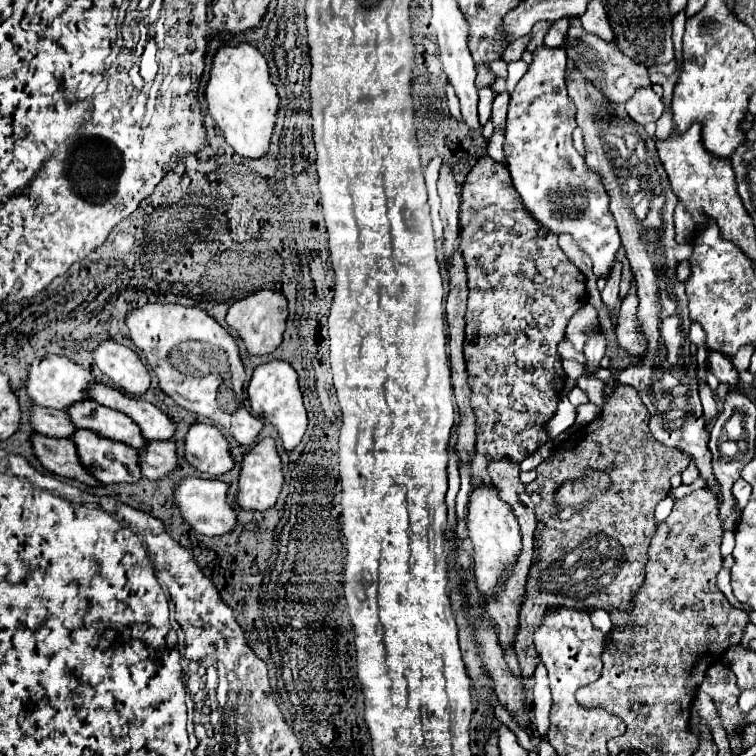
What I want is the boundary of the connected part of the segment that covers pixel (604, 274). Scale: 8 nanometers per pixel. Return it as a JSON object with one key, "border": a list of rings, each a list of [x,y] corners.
{"border":[[[542,46],[534,52],[534,62],[526,76],[510,94],[504,154],[508,170],[512,166],[512,182],[532,216],[554,234],[568,232],[592,258],[596,278],[608,278],[622,242],[600,178],[586,168],[582,156],[572,146],[576,116],[574,102],[566,92],[564,70],[566,52],[562,48]]]}

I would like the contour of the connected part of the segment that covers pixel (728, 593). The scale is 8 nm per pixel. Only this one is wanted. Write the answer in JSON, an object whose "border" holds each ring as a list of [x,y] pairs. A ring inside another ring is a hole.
{"border":[[[722,567],[722,569],[717,574],[716,585],[733,607],[740,608],[745,611],[752,610],[748,604],[742,604],[734,597],[730,584],[730,570]]]}

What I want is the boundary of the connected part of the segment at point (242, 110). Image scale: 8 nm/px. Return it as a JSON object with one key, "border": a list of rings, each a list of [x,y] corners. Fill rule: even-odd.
{"border":[[[228,44],[216,52],[206,88],[206,102],[210,116],[216,120],[218,128],[226,136],[226,142],[238,156],[258,160],[268,154],[276,112],[280,108],[280,96],[274,82],[270,80],[268,62],[258,48],[250,44]]]}

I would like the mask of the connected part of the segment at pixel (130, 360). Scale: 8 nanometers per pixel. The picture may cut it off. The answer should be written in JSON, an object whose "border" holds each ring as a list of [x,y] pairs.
{"border":[[[104,340],[94,350],[96,366],[124,392],[132,396],[142,396],[150,388],[150,374],[142,364],[140,356],[124,344],[114,340]]]}

